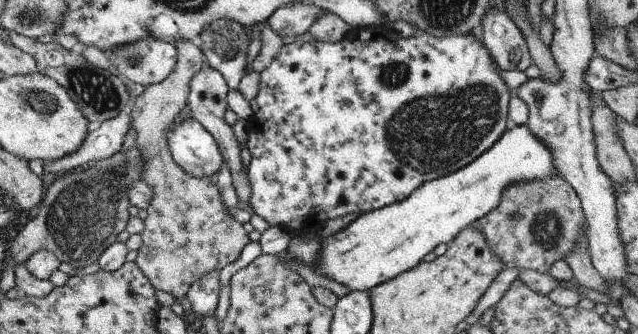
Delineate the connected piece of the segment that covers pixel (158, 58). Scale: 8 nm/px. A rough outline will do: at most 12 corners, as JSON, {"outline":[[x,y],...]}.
{"outline":[[143,38],[107,58],[118,77],[146,88],[173,73],[172,42]]}

